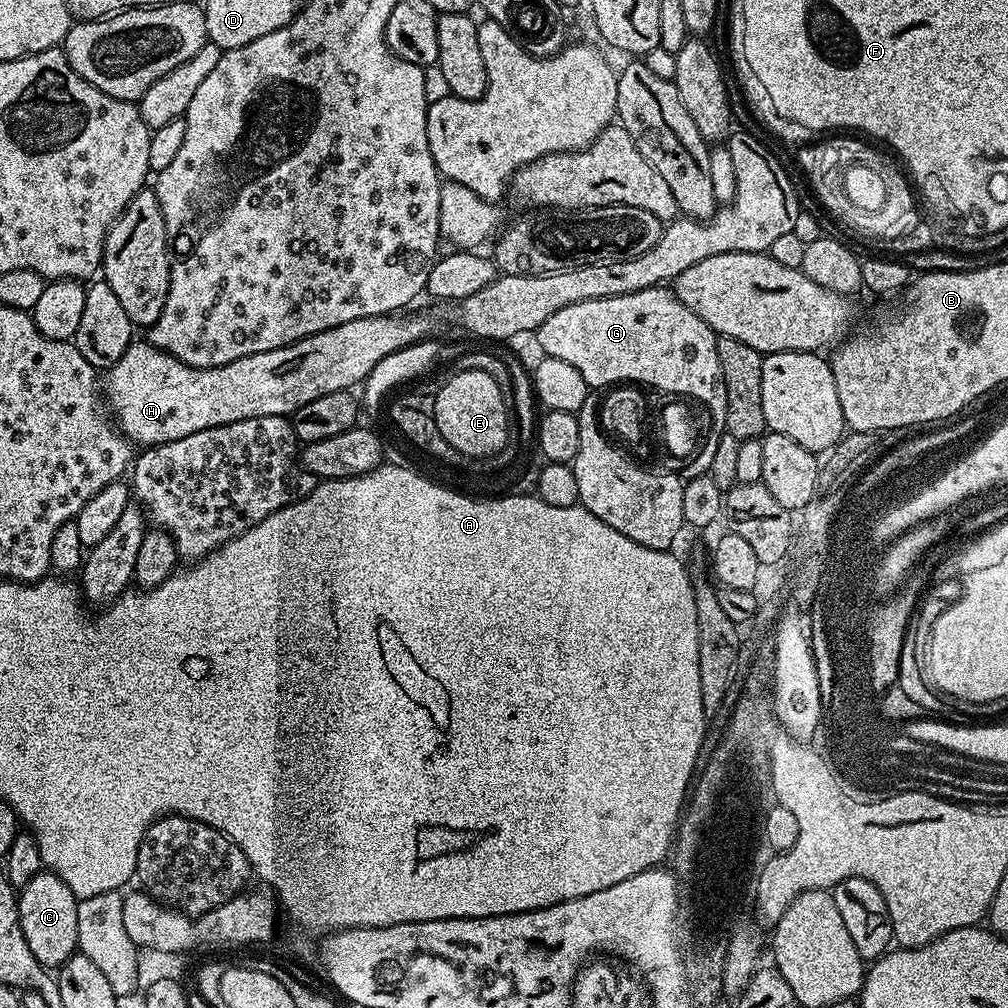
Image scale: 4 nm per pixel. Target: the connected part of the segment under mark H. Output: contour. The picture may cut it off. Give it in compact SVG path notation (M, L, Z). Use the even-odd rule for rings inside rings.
M408 310L403 314L354 318L354 322L342 322L342 326L310 334L290 346L266 350L262 354L250 354L226 366L213 368L186 366L178 358L158 350L153 344L134 342L126 350L126 354L122 354L120 361L107 369L108 381L103 381L102 392L116 427L136 446L174 442L178 438L186 438L186 434L210 430L214 426L226 426L230 422L242 422L246 418L291 417L293 412L306 406L306 402L314 402L314 398L322 398L335 392L348 392L355 384L363 385L382 358L394 354L400 348L429 339L433 335L431 318L420 312L414 315L411 312Z

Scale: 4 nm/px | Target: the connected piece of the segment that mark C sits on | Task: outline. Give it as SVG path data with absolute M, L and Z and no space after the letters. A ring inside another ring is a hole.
M41 870L34 878L19 889L18 914L22 934L26 934L26 946L34 953L34 958L49 970L59 969L70 957L77 955L78 949L78 904L76 895L53 872Z

